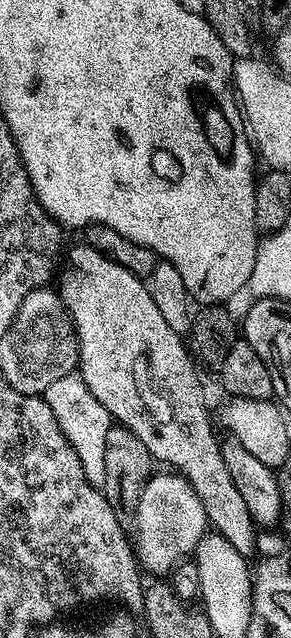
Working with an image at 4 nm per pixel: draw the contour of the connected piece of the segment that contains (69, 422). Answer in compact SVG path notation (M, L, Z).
M71 374L52 382L52 386L46 388L44 399L48 402L52 414L56 414L56 422L68 438L72 450L76 450L76 458L80 458L80 466L84 466L84 478L88 478L92 486L102 489L104 450L108 442L108 430L112 427L111 414L96 400L78 374Z

